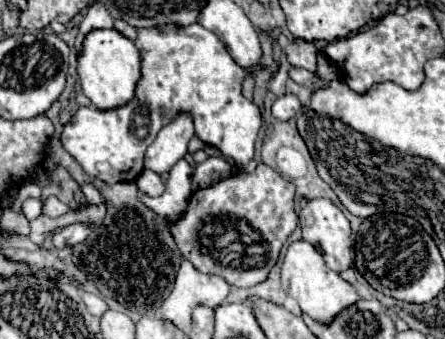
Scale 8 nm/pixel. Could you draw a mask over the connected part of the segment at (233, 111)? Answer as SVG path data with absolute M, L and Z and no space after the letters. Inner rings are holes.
M199 22L185 28L163 26L163 28L139 30L135 44L141 50L141 80L137 84L135 100L131 100L123 108L115 108L107 112L101 112L93 106L79 108L73 120L63 128L61 144L75 158L75 162L85 170L85 174L99 178L105 184L135 180L143 172L145 148L155 140L159 130L181 112L187 112L193 116L195 136L201 142L219 148L225 156L233 158L239 168L245 166L255 152L255 140L261 128L261 110L241 94L245 72L241 66L233 62L233 58L225 50L225 44L213 32L205 30ZM161 108L167 110L167 118L161 116Z

